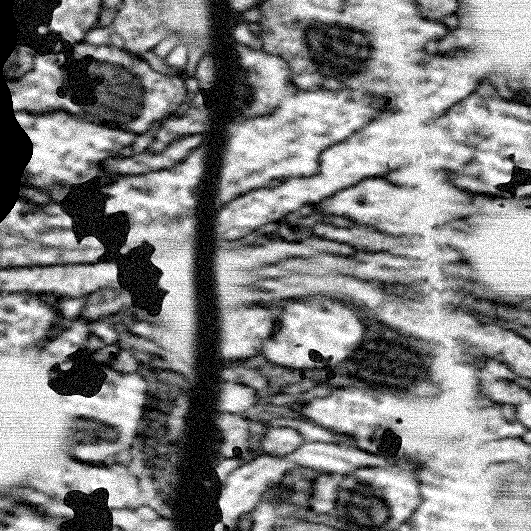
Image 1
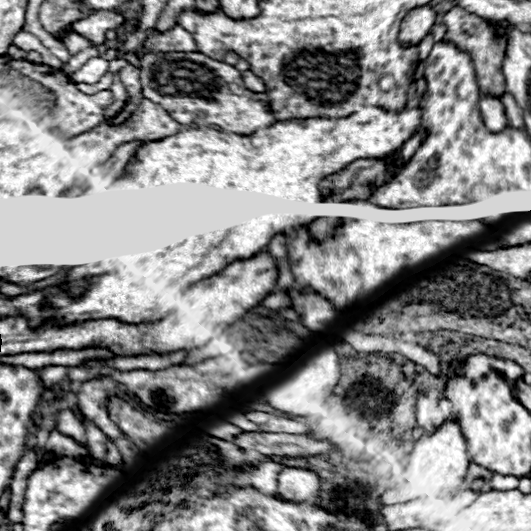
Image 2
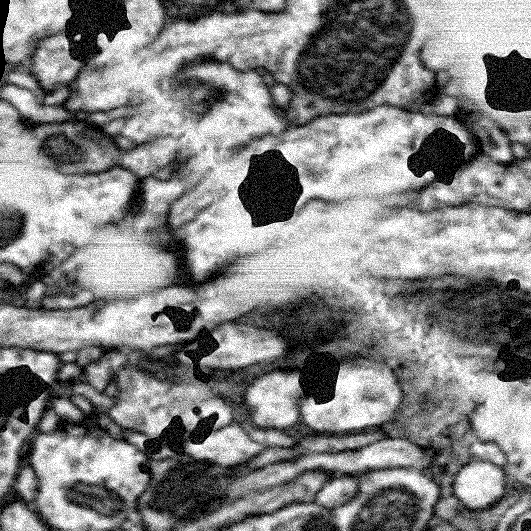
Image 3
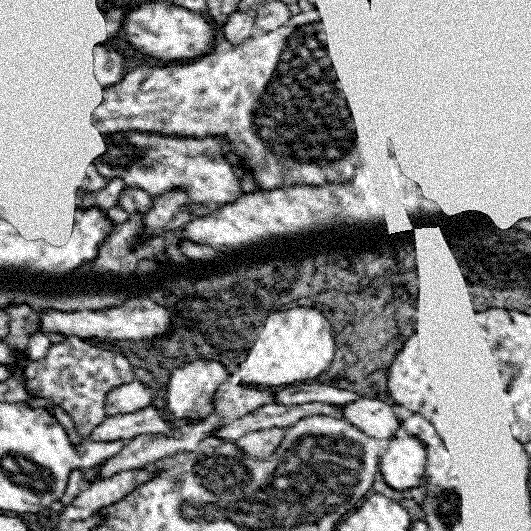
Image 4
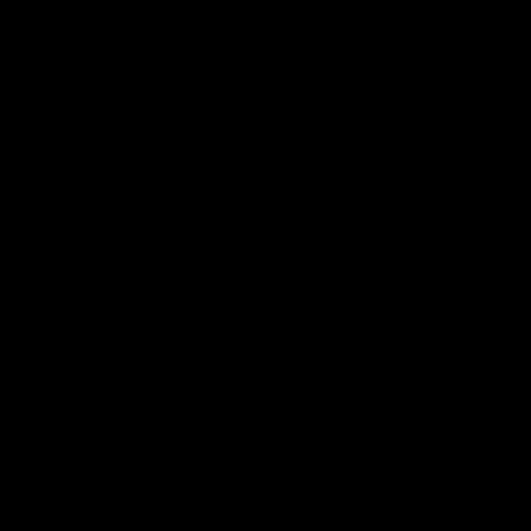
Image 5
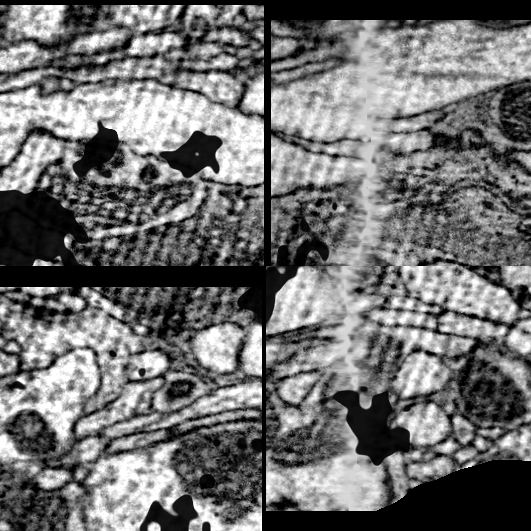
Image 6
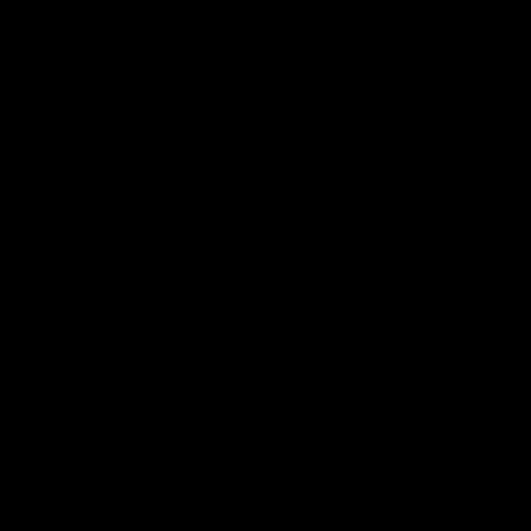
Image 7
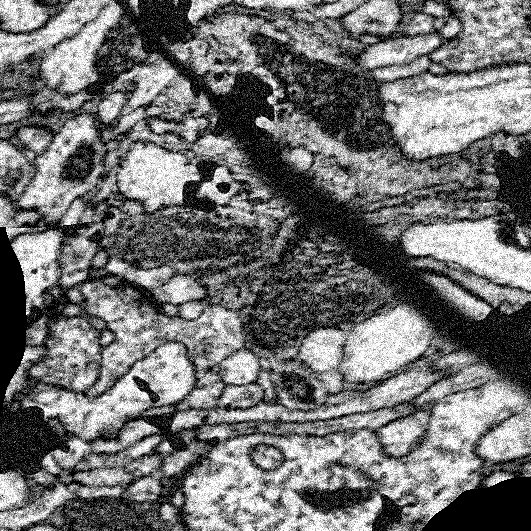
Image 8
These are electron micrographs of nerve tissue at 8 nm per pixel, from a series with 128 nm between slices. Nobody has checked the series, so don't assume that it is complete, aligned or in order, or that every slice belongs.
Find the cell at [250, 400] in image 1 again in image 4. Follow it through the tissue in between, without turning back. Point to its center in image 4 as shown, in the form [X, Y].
[146, 421]

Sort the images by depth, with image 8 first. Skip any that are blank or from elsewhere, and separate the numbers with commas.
8, 6, 4, 3, 2, 1

